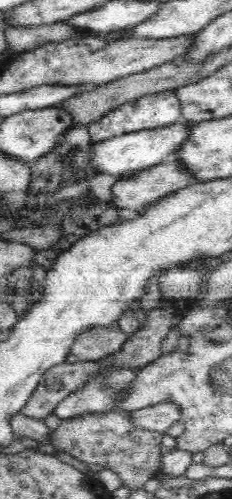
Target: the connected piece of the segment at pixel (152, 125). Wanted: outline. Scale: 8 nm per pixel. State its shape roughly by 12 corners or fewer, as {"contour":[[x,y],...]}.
{"contour":[[170,90],[120,105],[86,127],[101,142],[182,123]]}

